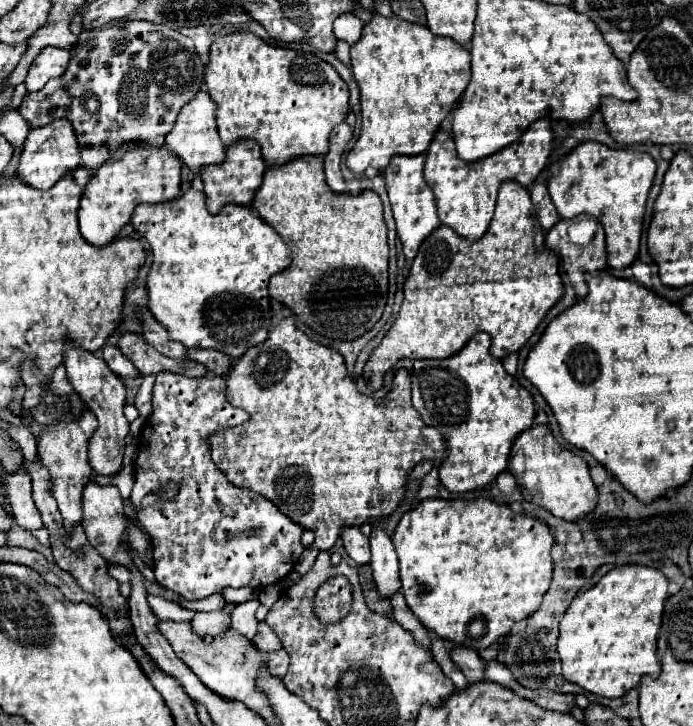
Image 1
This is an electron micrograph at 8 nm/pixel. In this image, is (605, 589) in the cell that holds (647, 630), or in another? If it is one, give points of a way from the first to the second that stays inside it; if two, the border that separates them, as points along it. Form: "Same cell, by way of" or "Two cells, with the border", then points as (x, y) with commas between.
Same cell, by way of (612, 622)

